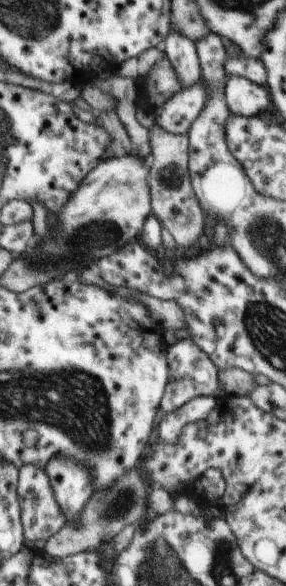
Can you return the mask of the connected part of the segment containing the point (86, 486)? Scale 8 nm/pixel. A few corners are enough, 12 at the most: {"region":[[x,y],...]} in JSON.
{"region":[[56,456],[44,471],[74,522],[94,492],[89,470]]}

